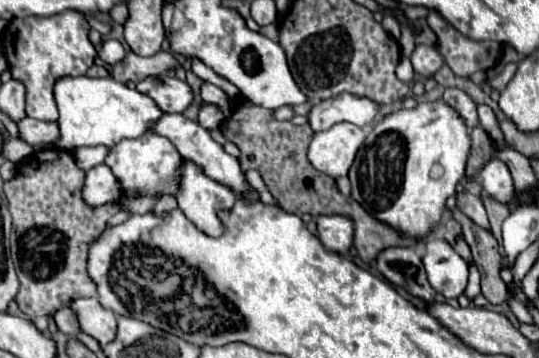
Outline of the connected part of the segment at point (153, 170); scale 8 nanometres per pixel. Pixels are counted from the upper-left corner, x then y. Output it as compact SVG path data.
M147 132L147 136L135 140L121 140L109 150L105 164L113 170L123 190L131 190L139 196L177 196L183 178L183 158L179 156L177 148L155 132Z

